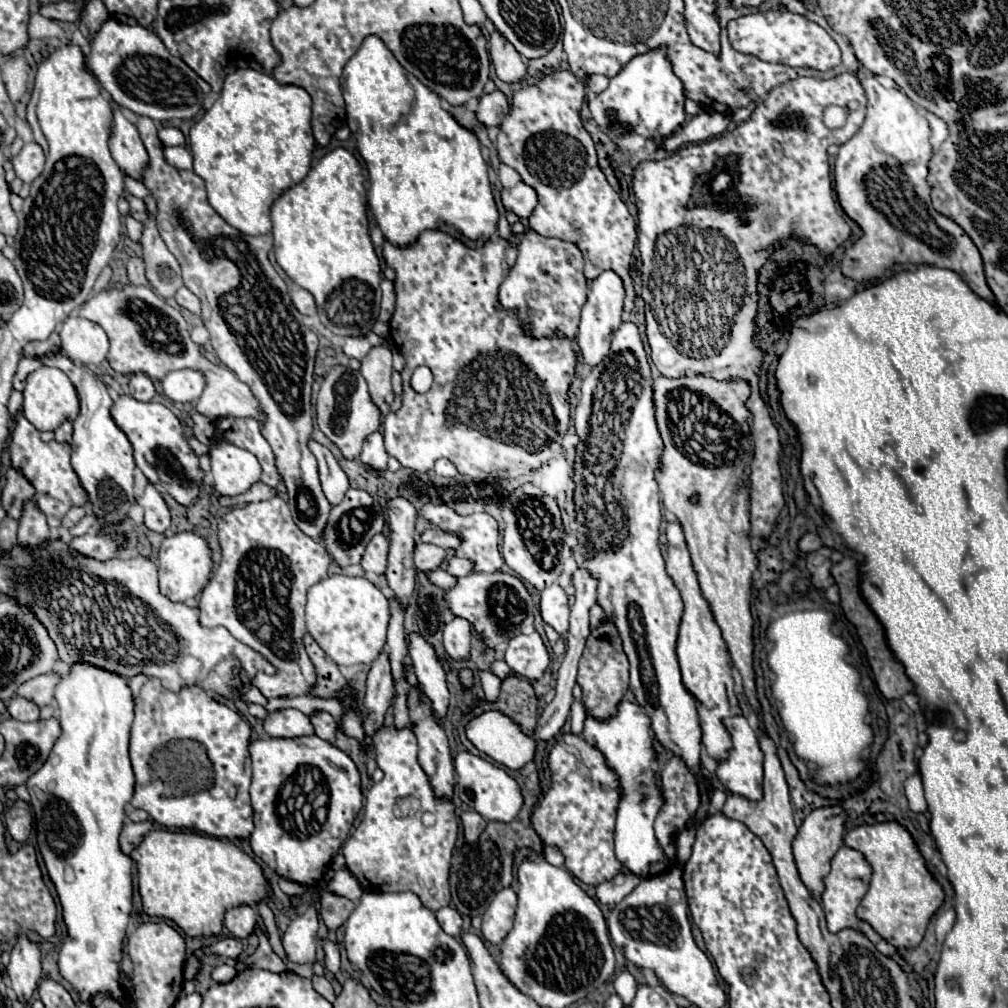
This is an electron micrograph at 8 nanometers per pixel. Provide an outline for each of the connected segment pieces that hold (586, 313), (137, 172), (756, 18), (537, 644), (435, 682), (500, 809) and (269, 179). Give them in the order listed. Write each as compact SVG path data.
M603 272L599 278L591 282L587 302L581 310L581 322L579 322L579 334L577 334L577 344L581 348L583 362L587 366L597 366L605 354L609 354L609 344L613 334L617 332L617 326L621 326L621 312L623 312L623 282L615 272Z
M113 110L113 124L111 124L111 136L109 136L109 148L111 156L119 164L123 172L133 176L135 180L141 178L141 172L147 164L147 152L139 138L139 132L135 124L131 124L121 110Z
M783 4L771 10L763 10L735 18L727 26L729 42L743 54L755 54L767 62L781 62L787 66L809 66L817 70L829 70L841 62L841 52L835 40L809 18L787 10Z
M531 632L521 634L509 642L505 662L515 674L521 674L533 682L543 678L549 666L549 654L541 636L537 632Z
M413 634L409 642L409 656L413 660L413 670L417 674L419 686L429 696L439 722L443 722L449 706L449 690L445 684L445 672L435 656L433 646L427 644L419 634Z
M465 750L455 756L455 774L457 774L457 796L469 808L477 810L483 818L497 822L511 822L519 814L523 796L519 792L517 782L507 774L503 766L491 764L489 760L479 758Z
M253 68L235 70L225 76L219 100L197 124L193 124L189 142L195 174L205 180L207 198L215 212L241 234L269 234L273 202L285 190L289 190L289 186L301 182L311 168L311 156L315 148L311 132L311 98L303 88L281 86L265 72L257 72Z

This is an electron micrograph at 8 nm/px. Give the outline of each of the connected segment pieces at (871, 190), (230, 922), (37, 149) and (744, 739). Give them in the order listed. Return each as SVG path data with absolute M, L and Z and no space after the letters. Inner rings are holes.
M863 68L857 78L861 78L867 90L869 112L861 130L839 146L835 158L835 192L843 212L859 224L863 236L845 248L841 260L843 274L861 282L865 278L879 278L893 264L931 264L955 270L977 296L995 304L995 296L983 276L979 250L961 226L937 214L931 206L927 162L931 158L931 144L937 149L949 136L947 125L933 114L927 124L890 78L871 74Z
M247 904L229 908L225 912L225 926L235 938L251 936L253 928L255 928L255 922L257 922L257 912Z
M37 142L25 144L23 150L13 158L13 170L17 178L29 184L41 174L43 166L45 166L45 154Z
M733 716L733 718L725 718L723 724L727 726L731 740L733 740L733 748L729 752L729 758L717 762L717 778L719 782L733 794L741 794L749 800L759 800L763 796L763 752L759 748L757 742L757 734L755 730L749 726L745 716Z

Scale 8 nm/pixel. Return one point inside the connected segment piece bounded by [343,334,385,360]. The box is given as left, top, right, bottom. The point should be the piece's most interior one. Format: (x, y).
(357, 347)

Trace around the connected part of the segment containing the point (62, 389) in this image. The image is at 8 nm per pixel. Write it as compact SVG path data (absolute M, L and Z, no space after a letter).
M41 366L33 374L29 374L25 390L23 390L23 398L25 398L25 402L23 402L25 418L41 432L43 430L57 430L63 422L77 418L77 410L79 410L77 390L73 390L73 384L69 382L67 374L57 368Z

